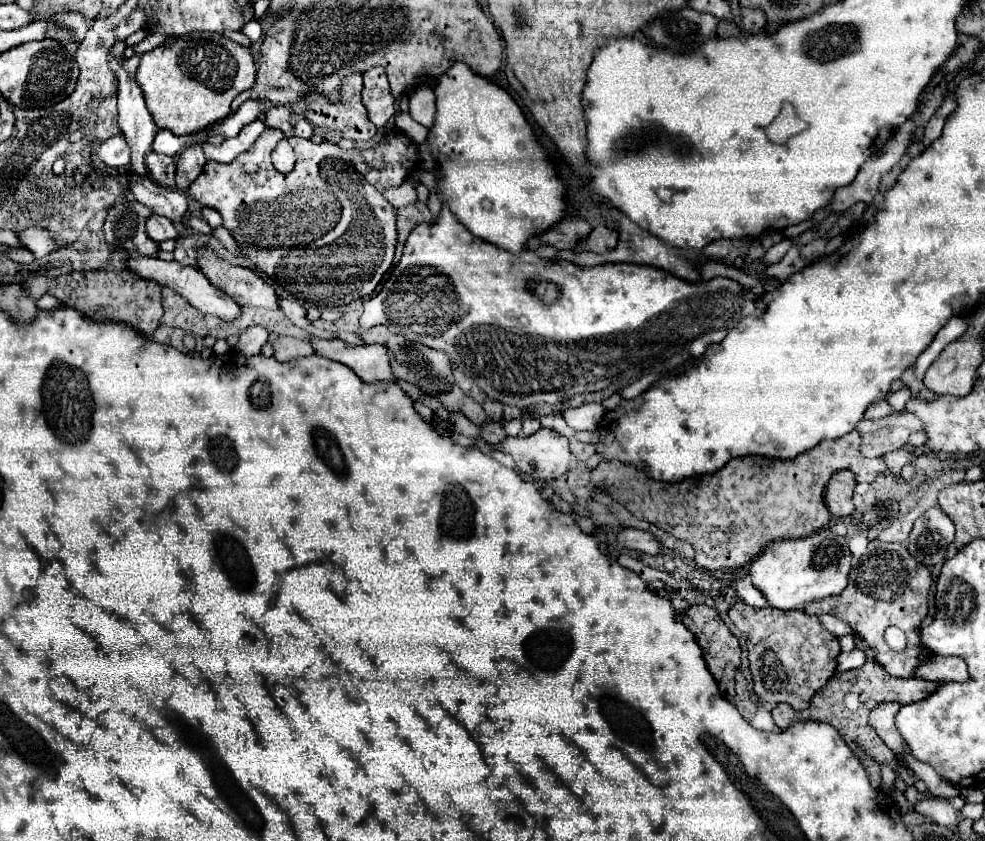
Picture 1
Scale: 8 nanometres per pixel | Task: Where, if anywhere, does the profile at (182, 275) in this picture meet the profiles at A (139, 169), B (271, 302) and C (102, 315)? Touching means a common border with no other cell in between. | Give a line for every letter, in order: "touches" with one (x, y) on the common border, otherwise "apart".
A: apart
B: touches (219, 288)
C: touches (139, 275)

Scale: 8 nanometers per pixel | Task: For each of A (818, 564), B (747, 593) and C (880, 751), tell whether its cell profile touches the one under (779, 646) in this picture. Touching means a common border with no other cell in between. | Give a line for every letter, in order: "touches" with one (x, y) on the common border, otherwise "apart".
A: touches (784, 609)
B: touches (752, 605)
C: touches (810, 698)

